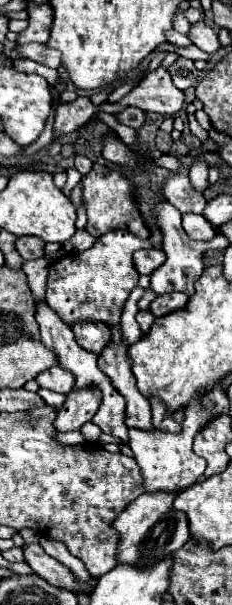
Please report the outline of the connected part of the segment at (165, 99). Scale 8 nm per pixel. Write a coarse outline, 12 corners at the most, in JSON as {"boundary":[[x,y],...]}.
{"boundary":[[165,66],[149,72],[117,104],[115,114],[127,106],[175,116],[185,104]]}

